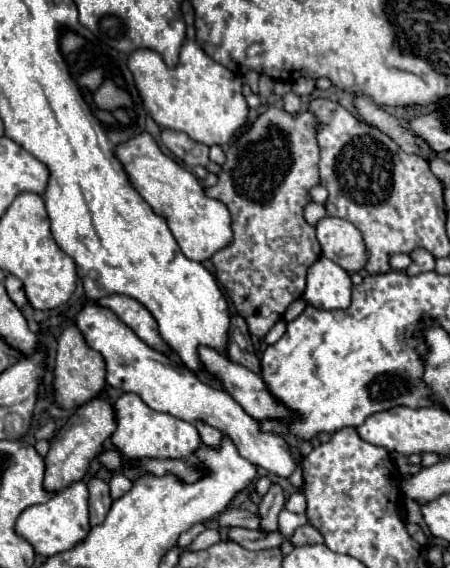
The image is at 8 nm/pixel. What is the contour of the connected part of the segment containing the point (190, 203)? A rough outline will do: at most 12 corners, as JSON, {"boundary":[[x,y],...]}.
{"boundary":[[150,133],[116,145],[132,187],[182,253],[232,241],[226,205]]}

